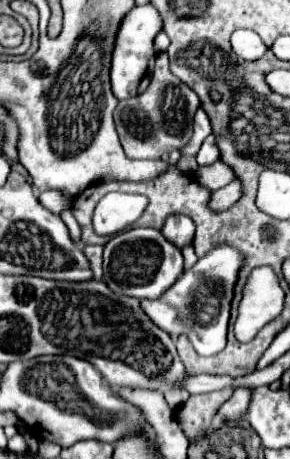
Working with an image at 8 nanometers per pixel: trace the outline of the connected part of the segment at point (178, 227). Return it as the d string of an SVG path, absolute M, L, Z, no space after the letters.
M170 215L164 225L162 225L162 233L176 245L176 247L184 247L192 241L194 237L194 223L190 217L186 215Z

